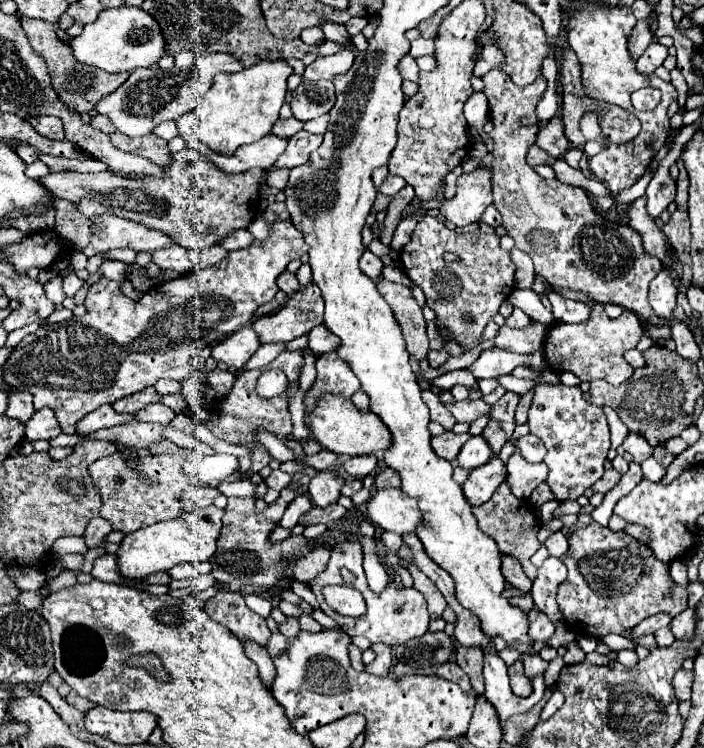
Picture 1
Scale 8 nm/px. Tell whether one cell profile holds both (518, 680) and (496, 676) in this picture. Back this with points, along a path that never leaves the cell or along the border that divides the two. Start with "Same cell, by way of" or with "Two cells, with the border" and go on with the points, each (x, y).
Two cells, with the border (507, 667), (509, 682), (512, 691), (518, 697), (527, 698), (532, 696), (533, 679)

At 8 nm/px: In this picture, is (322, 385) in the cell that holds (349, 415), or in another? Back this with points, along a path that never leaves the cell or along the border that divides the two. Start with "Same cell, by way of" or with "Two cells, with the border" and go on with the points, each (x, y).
Two cells, with the border (307, 421), (312, 414), (313, 408), (318, 406), (320, 397), (330, 394), (350, 399)

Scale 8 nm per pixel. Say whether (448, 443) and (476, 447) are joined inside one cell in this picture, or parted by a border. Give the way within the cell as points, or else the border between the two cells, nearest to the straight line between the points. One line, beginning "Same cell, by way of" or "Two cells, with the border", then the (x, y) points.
Two cells, with the border (455, 463), (455, 460), (458, 458), (458, 455), (460, 454), (462, 447), (466, 444), (466, 441), (469, 441), (473, 436)

